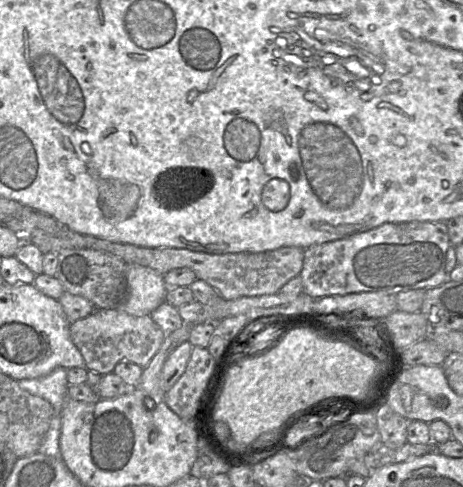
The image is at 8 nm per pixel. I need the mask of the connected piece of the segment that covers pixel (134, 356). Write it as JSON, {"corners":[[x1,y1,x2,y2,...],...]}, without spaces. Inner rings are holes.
{"corners":[[96,309,70,324,70,336,88,371,112,373,116,364,129,361,145,368,159,350,166,334,150,315,133,316,121,309]]}

